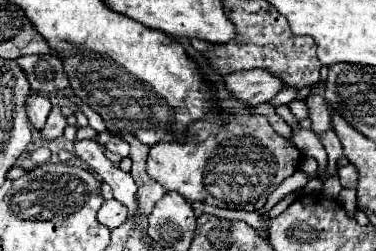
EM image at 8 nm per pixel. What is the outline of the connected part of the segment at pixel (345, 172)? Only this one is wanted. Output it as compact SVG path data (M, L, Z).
M347 164L347 166L339 168L339 180L341 180L343 188L353 188L357 184L357 170L355 170L355 166Z

